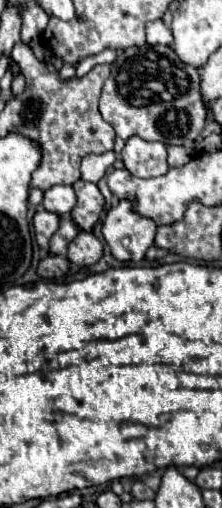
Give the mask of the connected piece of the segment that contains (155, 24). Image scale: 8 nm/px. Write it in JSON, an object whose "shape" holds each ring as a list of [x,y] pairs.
{"shape":[[[163,19],[147,23],[147,43],[149,45],[171,45],[173,43],[171,29],[163,23]]]}

